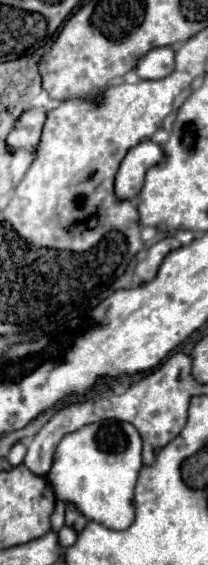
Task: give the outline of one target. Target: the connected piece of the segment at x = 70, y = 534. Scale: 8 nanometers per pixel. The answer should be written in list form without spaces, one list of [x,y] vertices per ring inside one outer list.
[[[63,526],[57,536],[59,536],[59,546],[63,546],[63,548],[71,546],[77,540],[77,532],[73,528],[69,528],[69,526]]]

